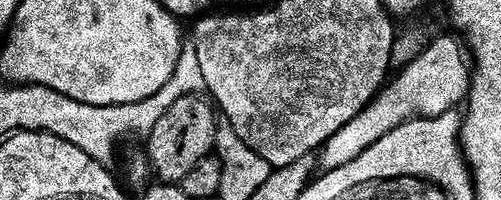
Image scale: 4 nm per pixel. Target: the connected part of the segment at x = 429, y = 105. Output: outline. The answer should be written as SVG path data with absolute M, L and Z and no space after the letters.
M450 37L437 38L422 55L418 55L418 59L414 59L414 63L403 66L397 72L400 74L396 78L393 76L372 98L372 102L319 150L319 168L327 171L346 167L346 163L358 159L362 151L374 147L382 135L390 135L390 131L402 127L407 121L431 119L453 112L457 108L455 105L465 100L470 84L470 65L463 61L461 42L457 41Z

